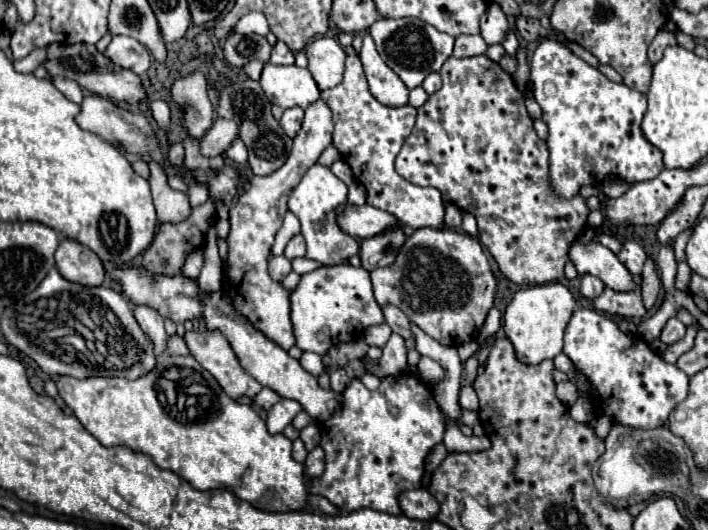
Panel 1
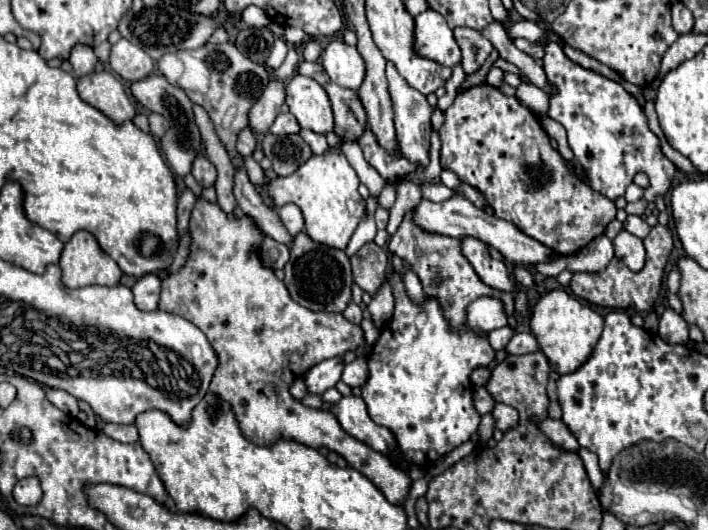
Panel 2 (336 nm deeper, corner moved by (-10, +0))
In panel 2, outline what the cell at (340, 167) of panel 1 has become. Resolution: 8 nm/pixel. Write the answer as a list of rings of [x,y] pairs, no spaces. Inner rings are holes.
[[[300,130],[298,136],[302,136],[302,140],[312,148],[314,154],[322,154],[322,152],[326,152],[326,148],[328,148],[326,138],[324,138],[322,134],[316,134],[316,132],[312,132],[312,130]]]

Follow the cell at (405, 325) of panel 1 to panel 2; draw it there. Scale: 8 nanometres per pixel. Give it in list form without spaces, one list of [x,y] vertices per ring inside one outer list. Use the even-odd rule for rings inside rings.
[[[368,242],[350,258],[350,264],[354,284],[358,284],[364,292],[374,296],[386,278],[388,256],[384,248],[376,246],[374,242]]]

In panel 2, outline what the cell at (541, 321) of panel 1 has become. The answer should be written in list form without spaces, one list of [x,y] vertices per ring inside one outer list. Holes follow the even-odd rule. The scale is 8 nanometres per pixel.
[[[552,290],[532,308],[530,326],[540,344],[540,350],[548,356],[552,370],[558,374],[570,374],[576,372],[594,352],[594,346],[604,328],[604,318],[566,290]]]

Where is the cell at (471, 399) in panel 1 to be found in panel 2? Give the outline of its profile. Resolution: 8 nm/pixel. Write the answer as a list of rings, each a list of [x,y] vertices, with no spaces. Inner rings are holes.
[[[496,404],[494,410],[492,410],[492,416],[496,420],[496,428],[506,432],[506,430],[512,430],[518,426],[518,410],[508,406],[508,404]]]

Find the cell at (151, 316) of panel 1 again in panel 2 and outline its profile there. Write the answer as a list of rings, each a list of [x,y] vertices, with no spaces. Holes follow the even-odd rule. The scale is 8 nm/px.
[[[154,274],[142,276],[132,286],[134,304],[140,310],[154,310],[154,308],[158,308],[158,292],[160,292],[160,278]]]

